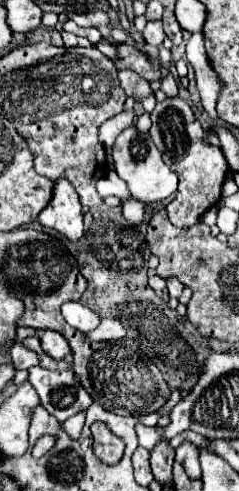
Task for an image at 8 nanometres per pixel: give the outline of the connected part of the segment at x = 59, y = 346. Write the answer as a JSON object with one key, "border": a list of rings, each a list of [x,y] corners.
{"border":[[[40,330],[38,336],[40,336],[42,350],[48,356],[52,356],[54,360],[64,360],[70,354],[70,346],[62,334],[58,334],[54,330]]]}

